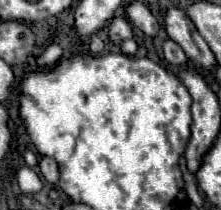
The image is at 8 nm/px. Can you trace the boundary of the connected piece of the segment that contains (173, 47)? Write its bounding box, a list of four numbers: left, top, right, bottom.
[163,38,187,64]

